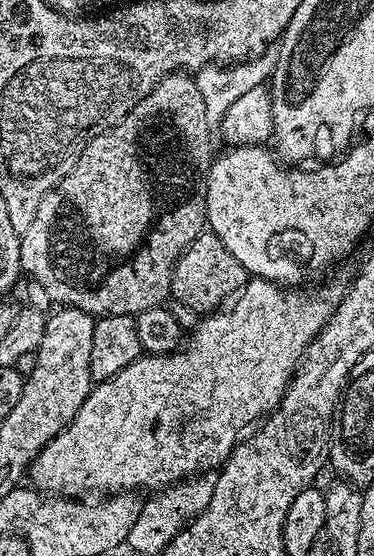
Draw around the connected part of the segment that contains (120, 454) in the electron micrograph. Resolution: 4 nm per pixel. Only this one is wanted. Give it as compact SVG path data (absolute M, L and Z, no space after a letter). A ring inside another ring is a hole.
M257 276L251 277L249 281L247 281L246 285L238 291L233 301L229 303L229 306L231 305L230 310L223 309L221 312L211 313L209 316L203 317L201 319L202 323L200 323L199 326L195 328L194 335L192 335L190 338L190 343L188 343L188 338L188 341L185 343L185 345L177 350L172 351L170 354L146 354L145 356L138 358L132 364L128 364L128 368L124 368L124 372L116 372L116 376L112 376L108 380L97 383L97 385L91 389L88 397L84 400L84 404L80 404L80 412L76 412L74 419L72 419L72 421L70 421L70 423L67 424L66 427L63 428L62 431L60 431L58 435L56 435L56 437L52 439L51 442L49 442L49 444L47 444L44 449L38 453L38 458L33 462L32 465L30 465L30 469L28 471L29 481L33 483L33 485L37 487L39 491L49 492L54 496L86 496L86 493L88 493L89 490L106 490L102 492L143 492L142 490L150 490L146 492L161 492L165 490L167 486L172 486L176 482L181 482L182 479L187 476L194 476L199 472L217 471L219 467L221 467L222 463L225 462L227 458L229 458L232 451L234 451L234 447L238 445L240 441L240 435L238 435L238 433L240 433L241 430L245 428L245 426L251 425L250 427L253 427L255 423L257 423L259 420L265 419L278 407L280 400L284 396L287 386L290 384L290 379L294 376L294 371L297 370L299 366L301 366L302 360L306 356L307 348L309 348L311 342L317 338L319 332L325 328L326 321L328 321L329 318L334 315L335 303L333 301L326 302L326 298L322 294L301 294L302 292L303 291L298 288L283 288L281 285L279 285L279 283L270 282L267 278L259 278Z

